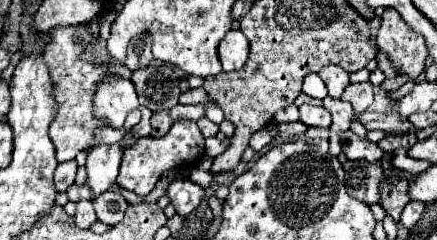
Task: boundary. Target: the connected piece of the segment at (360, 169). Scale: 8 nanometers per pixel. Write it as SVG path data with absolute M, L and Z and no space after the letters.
M347 160L343 164L345 170L345 186L347 192L365 202L375 204L379 202L379 182L385 178L381 162L379 164L367 164L367 160Z

